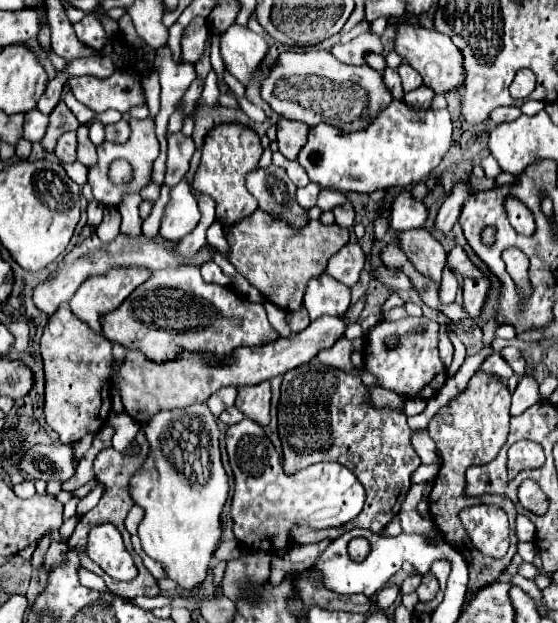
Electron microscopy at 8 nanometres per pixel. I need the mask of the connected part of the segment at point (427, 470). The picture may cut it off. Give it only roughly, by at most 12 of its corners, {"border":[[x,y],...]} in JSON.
{"border":[[439,462],[421,466],[411,476],[413,484],[431,482],[441,468]]}

